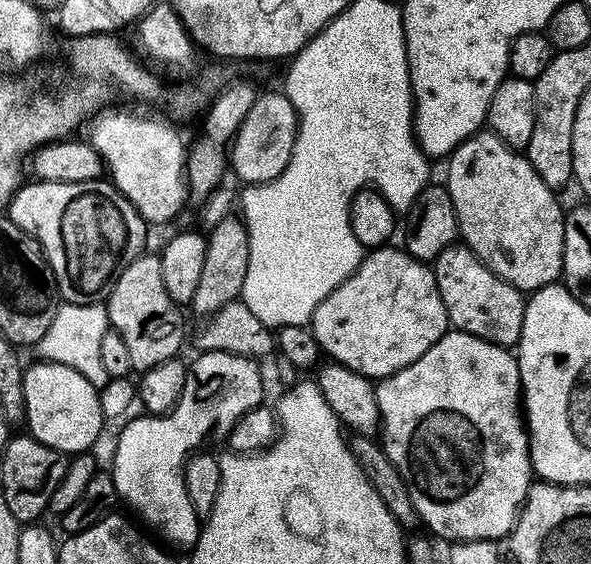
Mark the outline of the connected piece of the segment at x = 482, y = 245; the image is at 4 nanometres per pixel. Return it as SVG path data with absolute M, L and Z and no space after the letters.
M484 128L470 135L462 144L458 144L458 148L447 155L447 162L448 179L446 179L446 185L450 192L450 200L454 200L454 212L458 216L458 224L460 225L459 237L462 239L463 245L469 246L496 275L521 292L540 290L544 286L559 283L564 273L564 215L566 210L563 205L560 207L560 202L556 199L559 197L557 197L553 190L546 184L542 184L542 176L538 176L538 172L534 172L534 168L528 162L527 157L521 151L507 146L497 134L492 133L491 129Z

